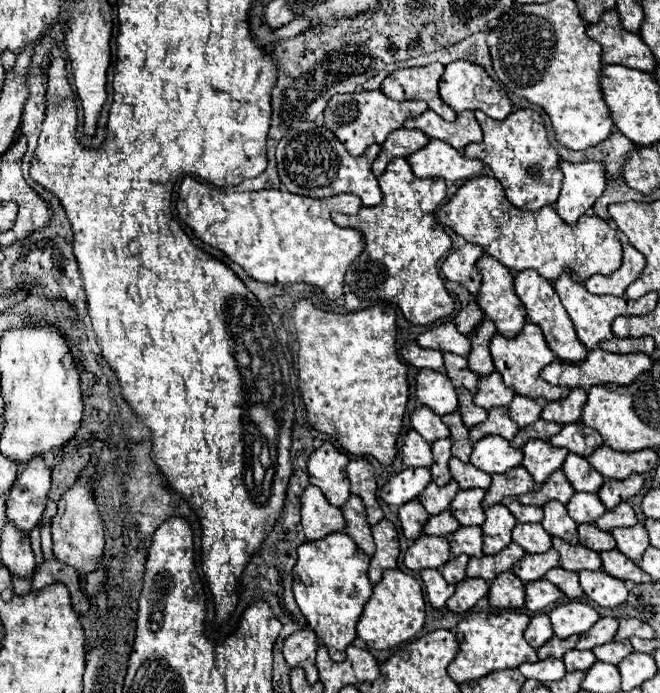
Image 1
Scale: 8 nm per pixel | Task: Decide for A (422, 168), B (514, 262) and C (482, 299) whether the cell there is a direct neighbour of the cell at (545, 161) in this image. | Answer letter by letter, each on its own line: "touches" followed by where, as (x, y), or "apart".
A: touches (472, 158)
B: touches (517, 206)
C: apart

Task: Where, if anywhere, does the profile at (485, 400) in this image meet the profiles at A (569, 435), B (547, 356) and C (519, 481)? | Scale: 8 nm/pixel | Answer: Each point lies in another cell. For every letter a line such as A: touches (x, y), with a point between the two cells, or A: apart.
A: apart
B: touches (503, 381)
C: apart

